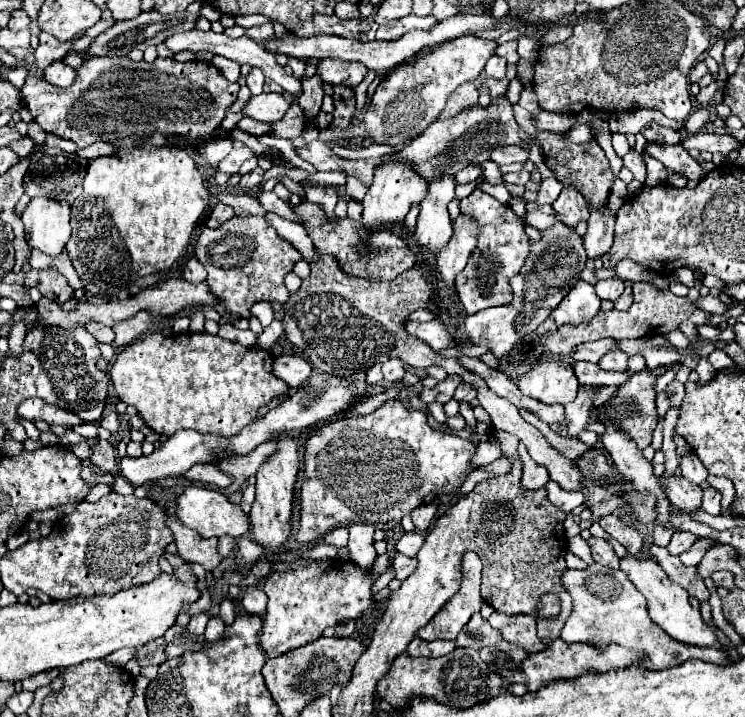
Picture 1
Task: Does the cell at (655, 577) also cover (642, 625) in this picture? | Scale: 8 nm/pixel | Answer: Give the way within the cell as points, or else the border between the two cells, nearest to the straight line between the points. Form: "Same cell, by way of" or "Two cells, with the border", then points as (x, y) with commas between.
Two cells, with the border (619, 569), (630, 577), (630, 580), (641, 592), (641, 595), (644, 595), (648, 614), (653, 623), (658, 624), (673, 639), (679, 641)

